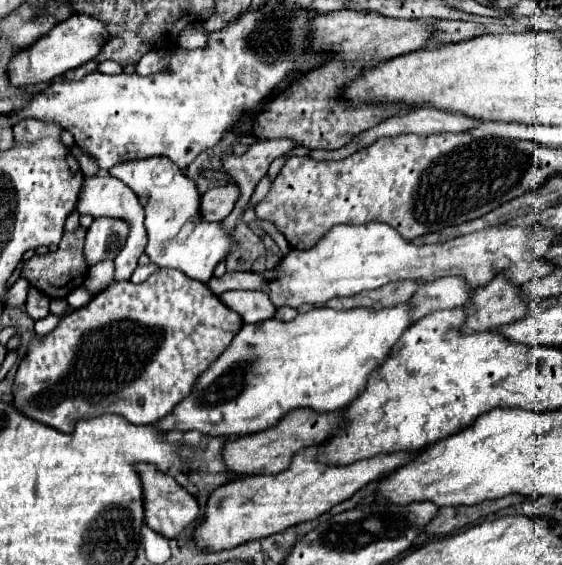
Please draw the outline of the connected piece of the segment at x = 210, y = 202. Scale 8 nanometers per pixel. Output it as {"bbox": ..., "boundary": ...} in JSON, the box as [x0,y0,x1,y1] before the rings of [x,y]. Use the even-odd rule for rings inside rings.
{"bbox":[200,183,240,221],"boundary":[[[236,183],[214,187],[202,195],[200,213],[208,221],[222,221],[234,209],[238,197],[240,197],[240,189],[236,187]]]}

